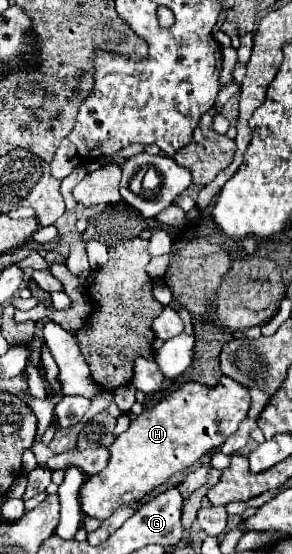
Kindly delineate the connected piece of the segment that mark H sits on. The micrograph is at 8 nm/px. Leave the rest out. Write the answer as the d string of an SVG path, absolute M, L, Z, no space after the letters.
M221 376L217 386L205 386L205 384L199 384L199 382L187 382L183 388L177 388L175 392L165 396L161 402L157 402L153 408L145 408L137 418L131 420L131 426L127 428L127 432L117 436L115 442L111 444L111 448L109 448L111 450L109 464L99 474L89 476L87 482L83 484L81 496L79 496L83 512L87 516L105 520L119 506L131 504L135 500L145 498L151 490L165 484L175 472L193 466L201 456L205 456L213 448L221 446L231 434L235 434L241 420L247 418L249 406L251 406L251 398L249 398L247 388L243 388L241 384L235 384L227 376Z

